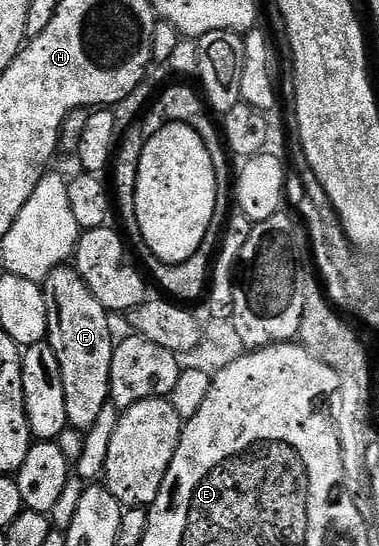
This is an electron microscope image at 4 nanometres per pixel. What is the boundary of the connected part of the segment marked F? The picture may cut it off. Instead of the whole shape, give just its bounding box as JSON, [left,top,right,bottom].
[42,266,114,431]

